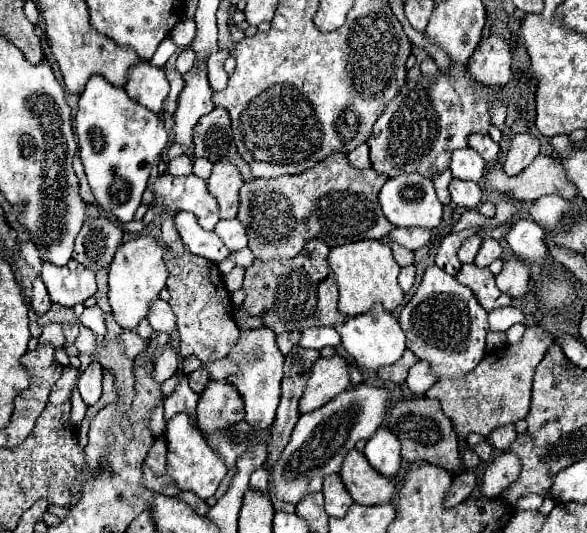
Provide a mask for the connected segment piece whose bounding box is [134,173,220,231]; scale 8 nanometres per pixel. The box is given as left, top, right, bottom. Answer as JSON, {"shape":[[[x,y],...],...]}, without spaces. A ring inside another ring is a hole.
{"shape":[[[160,173],[152,183],[152,197],[154,201],[150,205],[138,207],[134,215],[136,221],[140,221],[152,205],[160,205],[172,211],[190,211],[206,231],[212,231],[220,221],[216,199],[208,193],[204,179],[196,177],[194,173],[188,177],[172,177],[170,173]]]}

